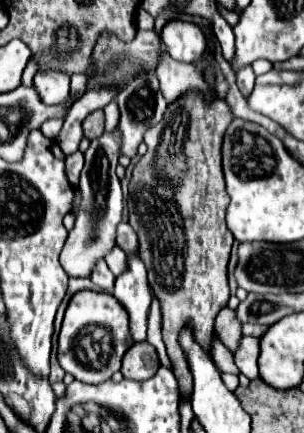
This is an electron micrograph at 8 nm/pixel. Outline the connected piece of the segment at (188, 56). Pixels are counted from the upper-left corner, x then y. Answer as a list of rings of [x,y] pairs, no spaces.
[[[169,21],[161,31],[161,41],[165,51],[183,63],[195,63],[207,49],[203,31],[197,25],[185,21]]]

